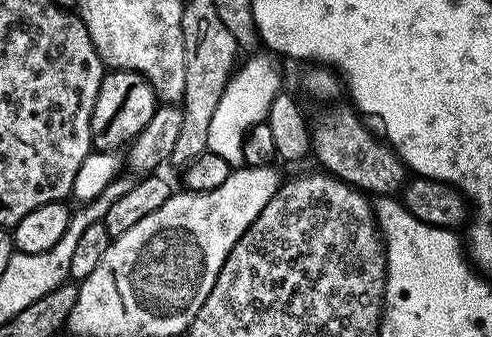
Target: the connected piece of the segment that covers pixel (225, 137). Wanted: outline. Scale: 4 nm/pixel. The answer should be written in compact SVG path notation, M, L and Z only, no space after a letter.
M264 55L240 61L233 77L227 82L227 90L223 90L223 98L219 98L219 107L215 109L215 115L211 117L211 127L207 133L207 149L219 154L219 158L223 158L223 162L231 166L245 164L243 158L245 137L253 125L268 121L271 102L275 102L278 92L283 88L281 72L276 64L278 61L272 55Z

